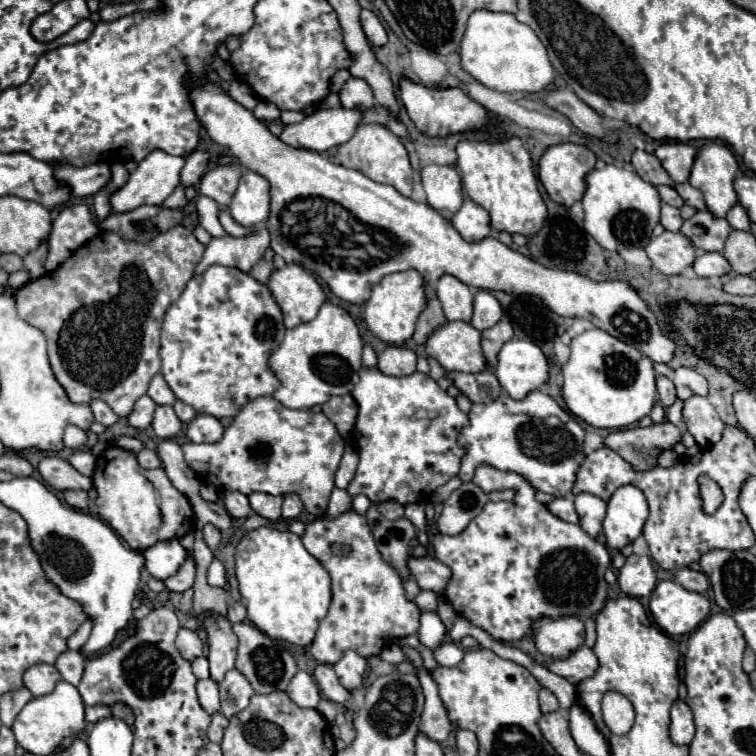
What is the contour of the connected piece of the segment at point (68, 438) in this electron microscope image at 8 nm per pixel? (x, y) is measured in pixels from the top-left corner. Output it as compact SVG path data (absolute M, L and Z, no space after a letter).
M70 425L64 433L64 445L70 449L80 449L80 447L84 447L84 443L86 443L86 431Z

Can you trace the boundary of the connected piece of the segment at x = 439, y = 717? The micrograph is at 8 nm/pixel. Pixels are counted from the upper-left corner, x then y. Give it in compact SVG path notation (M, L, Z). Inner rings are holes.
M404 649L404 653L412 659L414 667L420 671L418 673L418 679L420 679L420 685L422 685L422 691L426 695L426 705L424 705L424 713L422 713L422 725L420 725L420 731L432 739L432 741L438 741L438 743L444 743L448 739L448 733L452 729L452 723L448 721L448 715L446 715L446 709L438 697L438 685L434 683L432 675L424 671L424 665L422 665L422 659L420 655L416 653L416 649Z

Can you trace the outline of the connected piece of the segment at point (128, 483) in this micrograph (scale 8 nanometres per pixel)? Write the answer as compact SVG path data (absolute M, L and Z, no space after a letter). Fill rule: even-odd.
M108 447L100 455L94 477L92 477L94 487L98 491L98 499L94 501L94 515L98 515L102 521L106 521L134 551L144 551L150 545L154 545L156 541L182 537L194 525L189 501L186 501L186 517L182 517L182 511L178 511L176 521L162 519L158 495L156 495L152 483L142 475L142 471L145 470L140 467L136 461L136 455L132 451L126 451L120 447Z

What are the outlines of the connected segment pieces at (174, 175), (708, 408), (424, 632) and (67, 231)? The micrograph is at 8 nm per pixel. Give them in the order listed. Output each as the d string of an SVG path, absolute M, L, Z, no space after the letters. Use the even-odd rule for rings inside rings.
M152 151L146 159L138 163L138 169L128 177L128 181L110 193L112 213L126 213L140 205L160 205L172 195L180 183L180 169L184 167L184 157L174 157L164 151Z
M692 395L690 399L686 399L682 415L684 415L686 429L694 435L696 443L702 449L712 447L722 437L724 423L720 421L716 409L710 405L706 397Z
M422 613L420 615L420 631L418 631L418 639L422 645L426 645L428 649L436 651L442 641L446 637L446 629L438 617L438 613Z
M86 205L62 209L48 237L48 259L44 265L46 271L54 271L78 247L82 247L82 243L88 243L94 235L98 235L98 227Z

